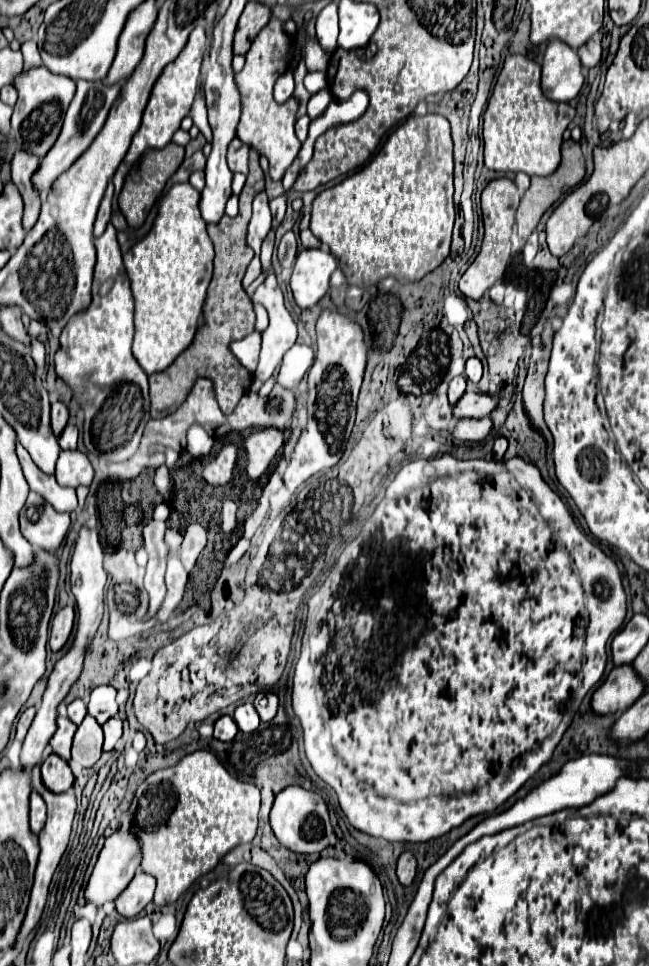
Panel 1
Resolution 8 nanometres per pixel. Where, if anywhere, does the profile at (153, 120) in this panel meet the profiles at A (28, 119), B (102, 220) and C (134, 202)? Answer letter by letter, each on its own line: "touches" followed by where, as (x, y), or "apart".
A: apart
B: touches (113, 186)
C: touches (136, 161)

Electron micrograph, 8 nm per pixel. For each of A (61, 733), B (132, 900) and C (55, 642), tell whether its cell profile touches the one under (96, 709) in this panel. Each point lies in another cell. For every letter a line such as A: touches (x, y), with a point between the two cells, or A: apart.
A: apart
B: apart
C: apart

